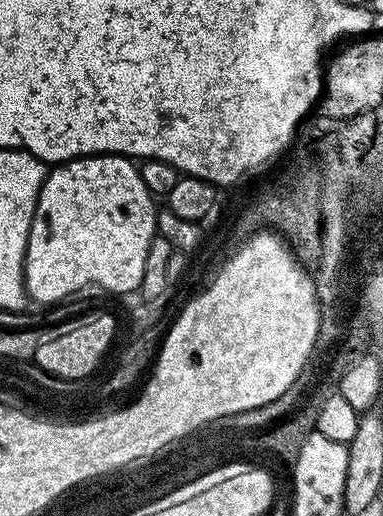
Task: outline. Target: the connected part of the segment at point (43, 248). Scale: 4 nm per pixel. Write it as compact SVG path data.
M80 156L78 160L66 160L65 163L56 165L46 175L43 186L39 190L37 209L33 215L31 230L27 238L27 250L25 251L26 297L32 303L34 300L37 304L57 304L60 300L67 299L72 292L77 292L80 288L87 287L88 284L102 284L107 291L113 292L113 294L140 289L149 247L153 237L157 235L157 213L159 208L158 205L155 206L153 203L155 203L154 195L144 185L138 165L128 156Z

